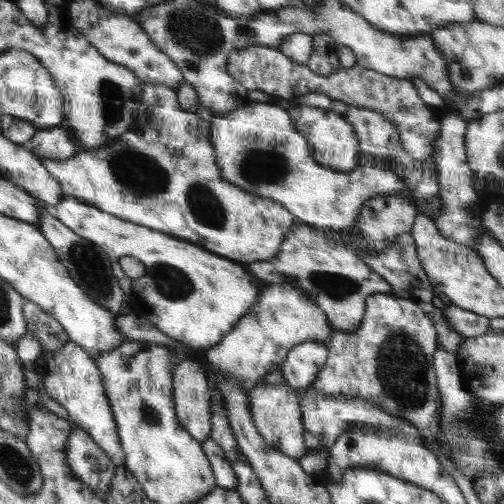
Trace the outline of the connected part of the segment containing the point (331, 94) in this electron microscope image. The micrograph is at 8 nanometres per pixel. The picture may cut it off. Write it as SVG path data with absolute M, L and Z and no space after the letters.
M252 45L235 50L228 55L226 63L228 74L250 91L261 91L274 99L294 101L309 94L324 94L332 100L345 102L347 105L364 106L384 114L396 124L400 142L404 150L416 160L430 160L434 152L434 142L441 135L441 121L431 107L419 98L410 79L394 78L377 73L362 66L340 67L332 74L312 72L306 64L294 62L277 47Z

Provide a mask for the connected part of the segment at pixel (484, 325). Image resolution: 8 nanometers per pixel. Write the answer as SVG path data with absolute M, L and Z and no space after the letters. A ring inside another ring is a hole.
M442 302L444 317L448 319L452 330L465 337L477 337L490 331L489 319L461 309L459 306Z

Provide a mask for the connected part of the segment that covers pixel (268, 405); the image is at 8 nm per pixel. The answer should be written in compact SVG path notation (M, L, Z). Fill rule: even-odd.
M263 382L249 390L248 397L254 427L268 446L278 449L279 452L292 459L299 460L303 457L306 454L303 440L305 429L302 422L300 398L296 391L292 390L288 384L269 385Z

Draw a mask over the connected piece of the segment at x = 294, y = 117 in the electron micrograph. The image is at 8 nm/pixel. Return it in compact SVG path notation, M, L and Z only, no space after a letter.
M294 105L288 109L288 112L295 129L310 143L313 159L317 163L340 172L350 171L359 165L361 150L358 139L354 128L344 116L341 117L330 108L321 109L302 105Z

